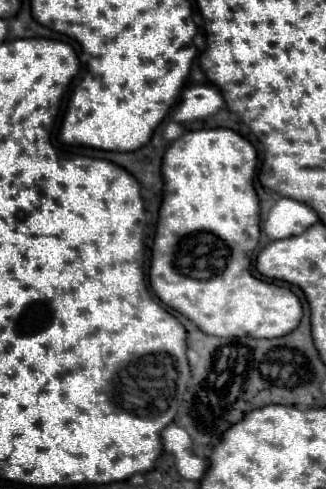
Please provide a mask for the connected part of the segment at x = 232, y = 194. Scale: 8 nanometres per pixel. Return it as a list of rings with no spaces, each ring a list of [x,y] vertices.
[[[228,128],[188,130],[166,148],[162,158],[164,186],[148,272],[150,286],[168,308],[190,318],[208,336],[278,338],[292,332],[302,318],[300,300],[292,290],[262,282],[248,270],[252,252],[260,240],[260,204],[252,184],[254,172],[254,146]]]

